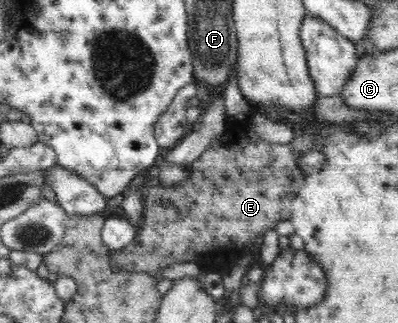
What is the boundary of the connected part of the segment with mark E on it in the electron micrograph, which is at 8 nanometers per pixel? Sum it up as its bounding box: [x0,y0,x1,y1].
[109,117,317,277]

